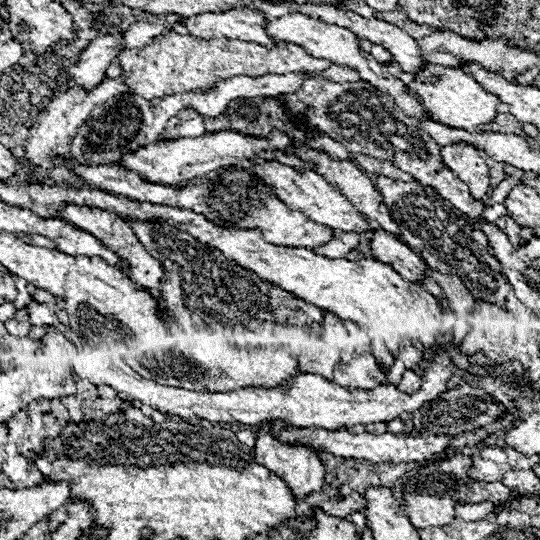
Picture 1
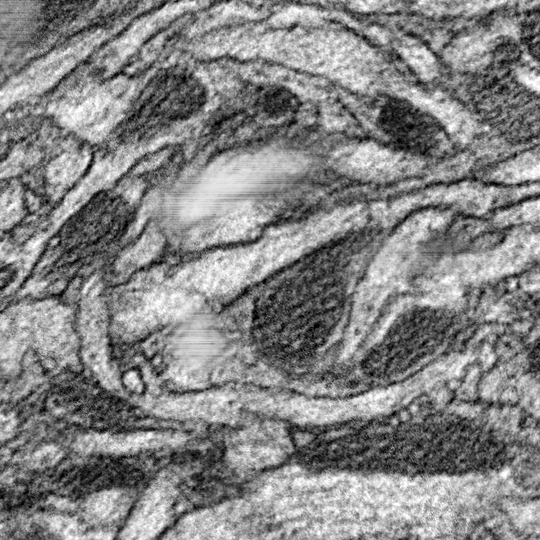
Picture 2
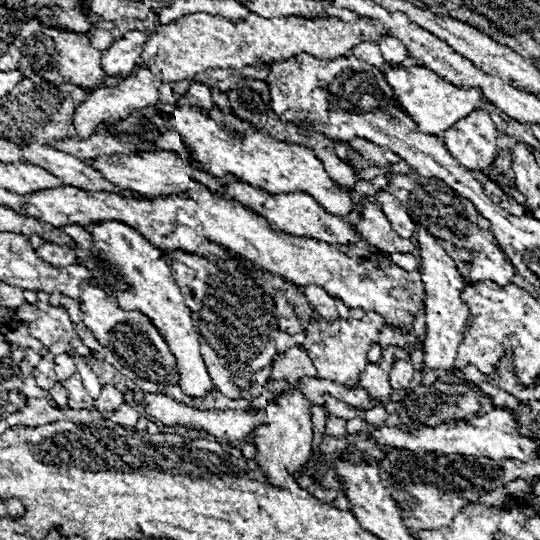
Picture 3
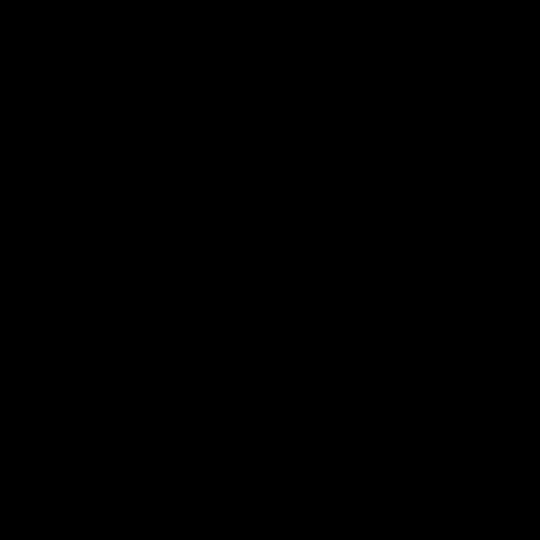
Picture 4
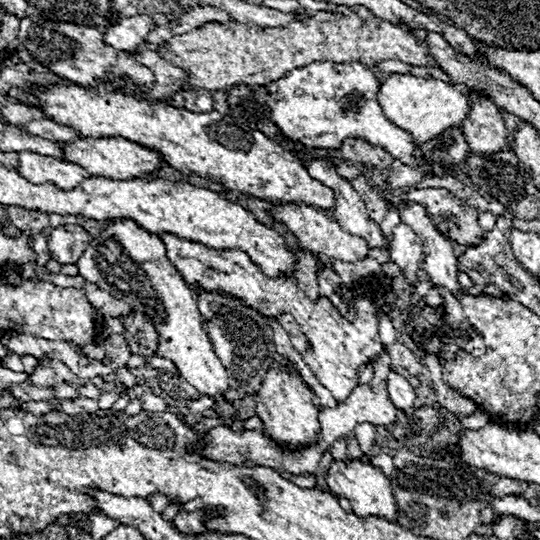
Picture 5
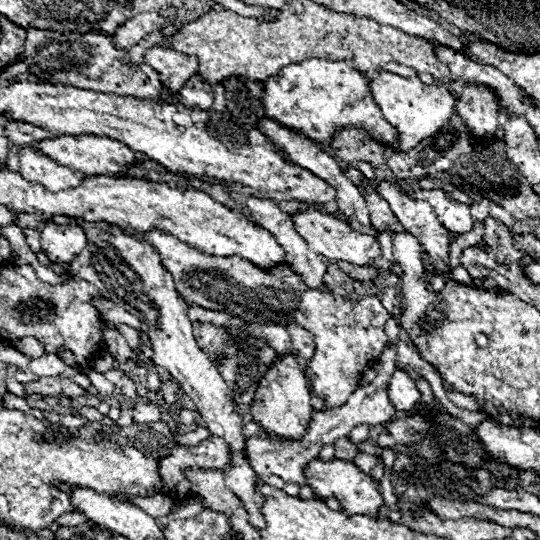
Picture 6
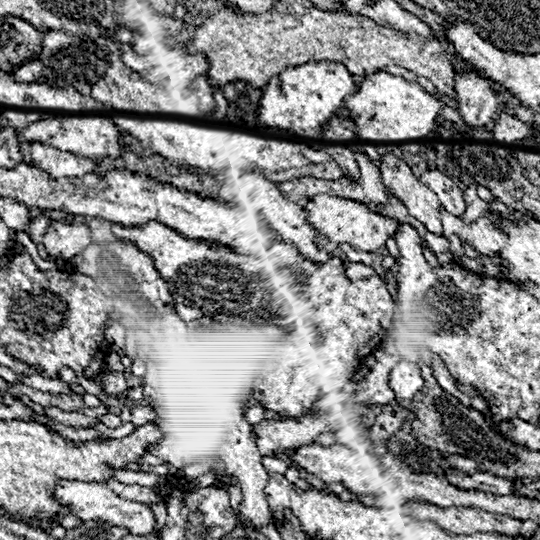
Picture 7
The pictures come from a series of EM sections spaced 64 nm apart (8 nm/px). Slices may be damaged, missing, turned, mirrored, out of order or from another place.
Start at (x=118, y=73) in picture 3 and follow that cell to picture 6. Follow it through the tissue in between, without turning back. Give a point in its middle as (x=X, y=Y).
(x=134, y=30)

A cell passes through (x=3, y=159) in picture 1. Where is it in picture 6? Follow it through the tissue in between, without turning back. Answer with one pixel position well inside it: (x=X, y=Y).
(x=35, y=169)

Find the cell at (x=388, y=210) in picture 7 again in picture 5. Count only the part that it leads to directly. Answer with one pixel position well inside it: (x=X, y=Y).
(x=378, y=209)

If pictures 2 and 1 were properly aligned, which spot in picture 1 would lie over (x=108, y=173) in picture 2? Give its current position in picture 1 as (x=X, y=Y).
(x=422, y=170)

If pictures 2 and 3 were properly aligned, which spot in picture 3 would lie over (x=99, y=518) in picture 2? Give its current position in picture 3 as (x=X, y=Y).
(x=435, y=516)

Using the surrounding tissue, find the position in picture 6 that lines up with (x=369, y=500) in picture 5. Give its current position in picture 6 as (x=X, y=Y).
(x=360, y=501)

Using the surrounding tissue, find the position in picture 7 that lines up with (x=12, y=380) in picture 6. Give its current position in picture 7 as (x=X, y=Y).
(x=17, y=386)

